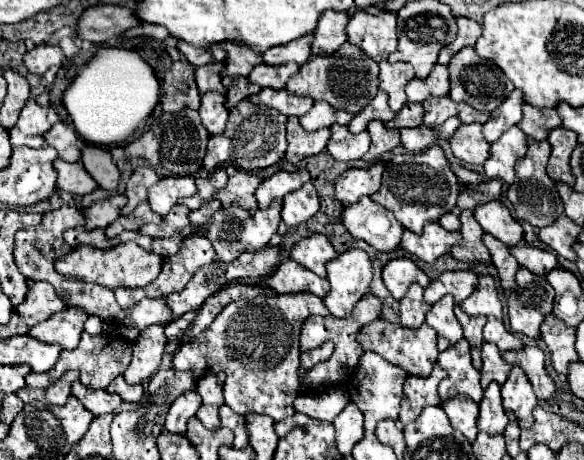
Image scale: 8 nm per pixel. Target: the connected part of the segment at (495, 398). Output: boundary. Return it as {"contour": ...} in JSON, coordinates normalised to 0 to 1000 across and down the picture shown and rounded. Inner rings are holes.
{"contour":[[[841,830],[820,874],[820,913],[817,926],[834,943],[858,943],[868,926],[868,900],[858,883],[858,839]]]}

